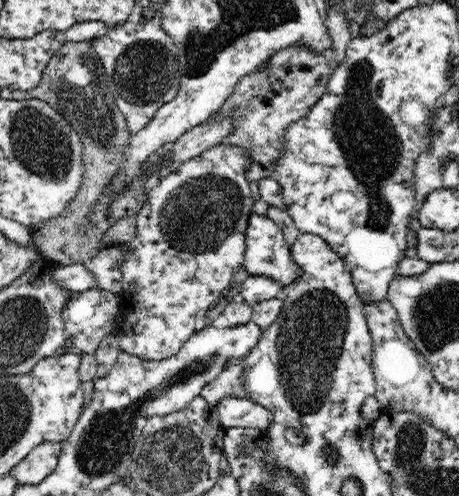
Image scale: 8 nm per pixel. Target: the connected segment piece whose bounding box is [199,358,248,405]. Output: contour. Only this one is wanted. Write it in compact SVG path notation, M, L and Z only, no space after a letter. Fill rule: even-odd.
M228 359L218 376L204 386L199 395L211 405L227 396L248 399L248 395L244 393L244 387L242 387L243 362L244 359Z

